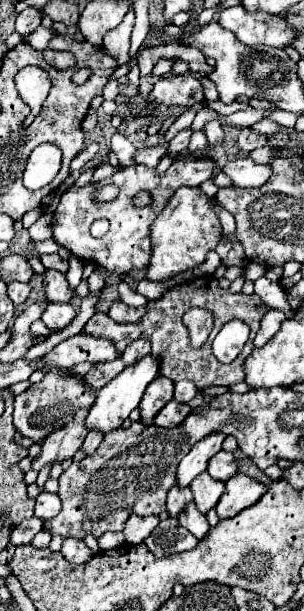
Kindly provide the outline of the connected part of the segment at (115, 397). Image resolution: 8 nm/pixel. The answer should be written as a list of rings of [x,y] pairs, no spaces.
[[[147,356],[147,358],[139,360],[139,362],[133,364],[133,366],[127,366],[117,378],[113,378],[109,384],[105,384],[105,386],[97,392],[97,400],[95,400],[95,404],[93,404],[91,410],[89,410],[89,416],[87,416],[87,420],[85,420],[85,426],[87,426],[89,430],[99,430],[99,432],[103,432],[103,434],[119,428],[119,426],[123,424],[123,420],[131,414],[131,410],[135,410],[135,408],[139,406],[141,396],[143,396],[147,384],[149,384],[155,376],[159,376],[159,362],[157,362],[153,356]]]

